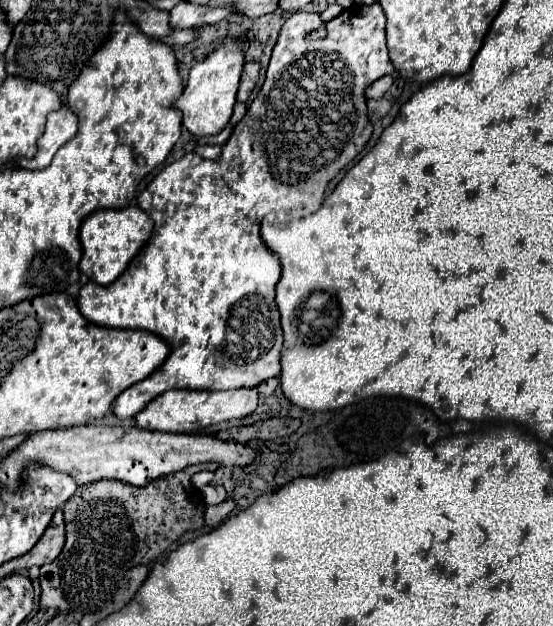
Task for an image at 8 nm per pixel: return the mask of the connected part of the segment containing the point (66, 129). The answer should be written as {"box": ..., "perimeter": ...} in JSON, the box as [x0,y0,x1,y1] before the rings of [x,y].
{"box":[20,103,78,169],"perimeter":[[[64,103],[58,111],[48,115],[46,133],[38,139],[38,153],[34,159],[24,161],[20,165],[28,169],[44,169],[50,165],[56,151],[68,143],[78,133],[78,115]]]}

